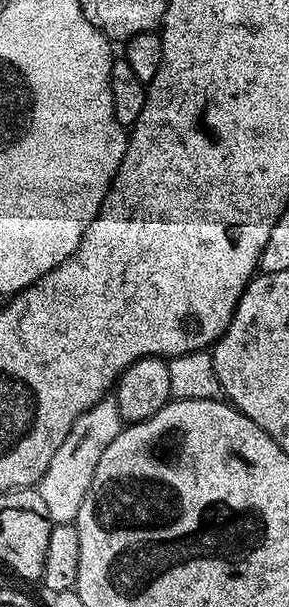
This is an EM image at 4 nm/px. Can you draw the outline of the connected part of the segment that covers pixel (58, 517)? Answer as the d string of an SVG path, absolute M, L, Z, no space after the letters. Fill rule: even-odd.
M105 396L98 404L94 404L94 408L82 412L82 416L74 420L62 448L58 448L54 460L50 460L50 468L46 468L46 472L40 477L38 483L40 495L46 504L46 512L50 512L50 520L53 524L61 526L67 522L75 523L78 508L82 508L82 500L86 500L86 492L90 492L90 480L94 480L94 472L98 472L98 460L102 460L102 452L110 448L110 440L118 436L121 428L122 419L118 412L118 404L112 396Z

